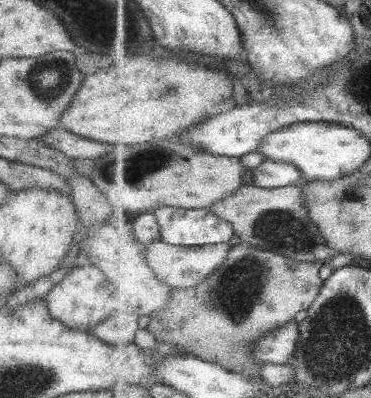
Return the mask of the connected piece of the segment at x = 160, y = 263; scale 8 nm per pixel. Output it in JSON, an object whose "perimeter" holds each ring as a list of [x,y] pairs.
{"perimeter":[[[162,239],[143,245],[151,269],[161,281],[172,288],[188,288],[203,283],[207,276],[213,274],[214,269],[217,269],[221,262],[227,259],[232,246],[231,243],[227,242],[189,247],[171,245],[170,243],[165,243]]]}

